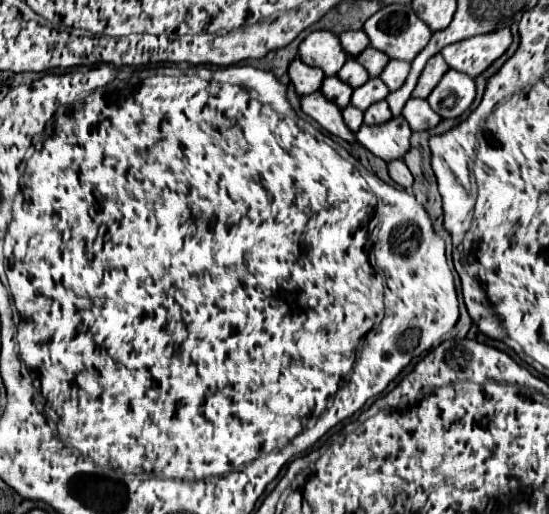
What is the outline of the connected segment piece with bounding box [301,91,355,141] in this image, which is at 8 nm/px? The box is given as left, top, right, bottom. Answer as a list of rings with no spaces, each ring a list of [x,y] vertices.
[[[313,91],[313,95],[301,95],[301,109],[329,133],[347,141],[355,141],[355,135],[343,123],[341,109],[329,99],[325,99],[321,91]]]

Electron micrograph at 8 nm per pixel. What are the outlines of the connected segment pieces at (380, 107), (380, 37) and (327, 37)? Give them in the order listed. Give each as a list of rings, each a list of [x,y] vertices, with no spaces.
[[[377,101],[377,103],[373,103],[369,109],[365,109],[365,119],[363,119],[363,123],[367,123],[367,125],[385,123],[385,121],[389,121],[391,117],[393,117],[393,115],[391,115],[391,111],[389,111],[387,101]]]
[[[397,3],[381,7],[381,11],[377,11],[375,15],[371,15],[365,21],[363,29],[375,49],[383,51],[385,55],[389,55],[393,59],[401,59],[401,61],[413,61],[413,57],[431,39],[429,27],[425,27],[425,23],[421,23],[421,19],[417,19],[417,13],[409,5],[397,5]]]
[[[319,29],[311,31],[299,45],[299,57],[311,67],[321,67],[325,75],[335,75],[347,61],[345,51],[339,47],[337,35]]]

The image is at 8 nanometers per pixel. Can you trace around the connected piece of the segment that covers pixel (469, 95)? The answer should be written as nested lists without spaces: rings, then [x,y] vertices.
[[[445,71],[441,83],[431,91],[429,105],[441,117],[459,117],[475,99],[475,83],[469,75],[459,71]]]

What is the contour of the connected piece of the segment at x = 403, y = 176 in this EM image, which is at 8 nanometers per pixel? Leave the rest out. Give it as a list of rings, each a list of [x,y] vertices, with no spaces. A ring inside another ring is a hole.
[[[395,159],[393,163],[387,163],[387,169],[389,169],[389,175],[391,175],[391,179],[397,183],[397,185],[401,185],[401,187],[411,187],[411,183],[413,183],[413,175],[411,175],[411,171],[407,169],[407,165],[401,161],[401,159]]]

